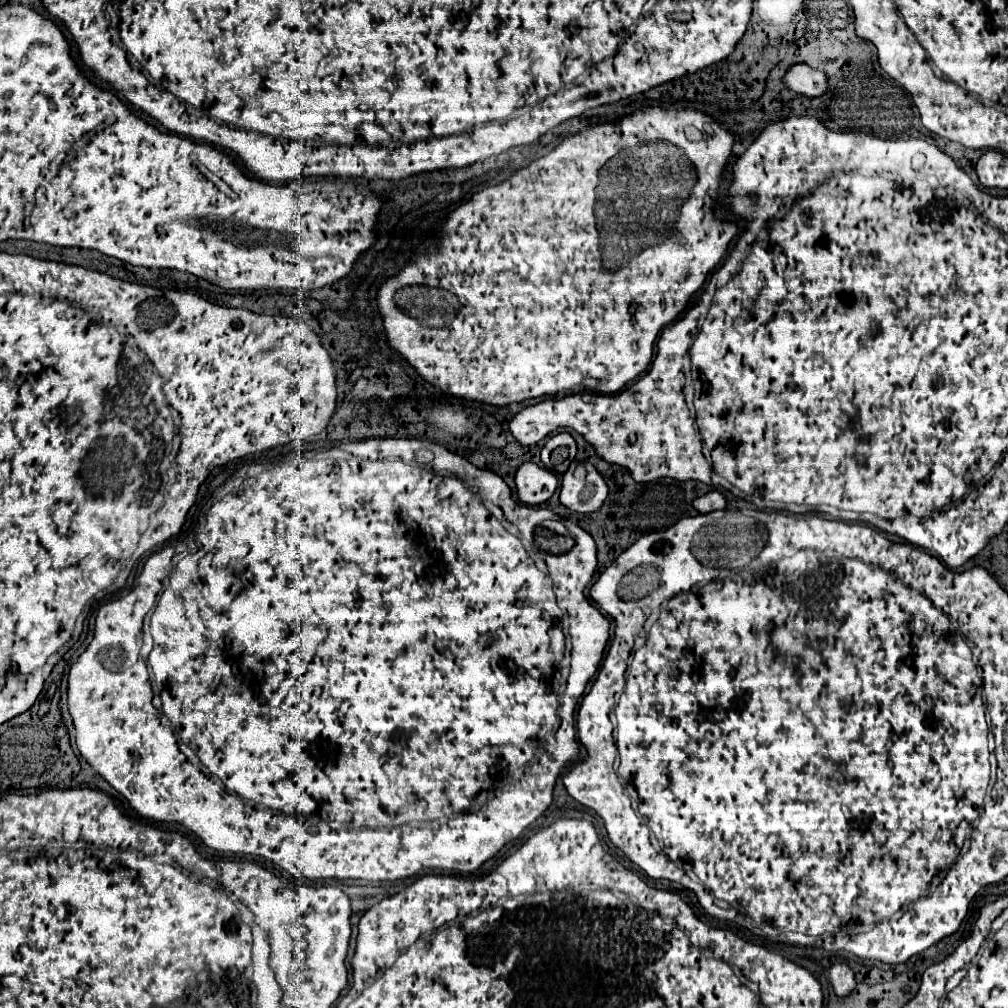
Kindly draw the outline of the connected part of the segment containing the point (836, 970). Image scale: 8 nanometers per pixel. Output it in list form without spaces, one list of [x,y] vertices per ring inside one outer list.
[[[834,964],[832,970],[830,970],[830,984],[836,992],[836,996],[840,998],[846,998],[854,992],[856,988],[856,978],[854,978],[854,972],[846,966],[846,964]]]

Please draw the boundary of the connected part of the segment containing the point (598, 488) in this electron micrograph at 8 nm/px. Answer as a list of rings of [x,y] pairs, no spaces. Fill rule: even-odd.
[[[586,464],[586,472],[584,480],[576,480],[572,470],[568,470],[562,478],[560,502],[578,514],[596,512],[608,496],[608,486],[600,472],[592,464]]]

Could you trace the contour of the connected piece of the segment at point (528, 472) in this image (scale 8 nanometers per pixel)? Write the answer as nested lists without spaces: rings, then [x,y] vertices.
[[[526,462],[516,472],[516,494],[526,506],[540,506],[550,500],[558,488],[558,478],[546,468]]]

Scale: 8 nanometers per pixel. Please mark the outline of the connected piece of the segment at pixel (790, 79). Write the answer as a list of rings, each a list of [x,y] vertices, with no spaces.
[[[796,64],[792,66],[786,76],[784,82],[788,88],[792,88],[794,92],[806,96],[806,98],[820,98],[830,90],[828,84],[828,76],[820,70],[812,70],[806,64]]]

